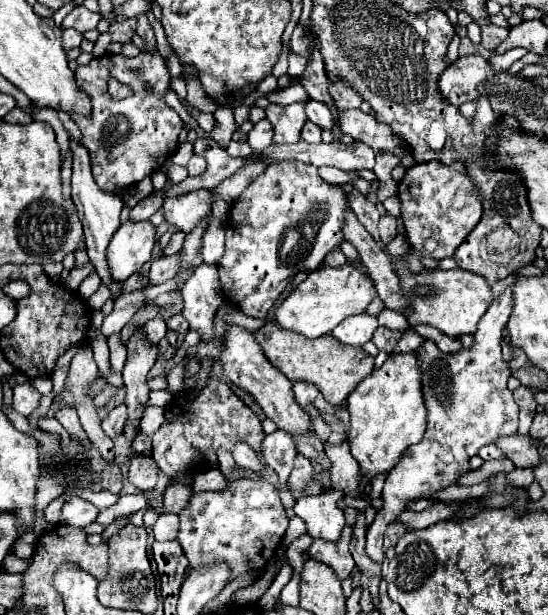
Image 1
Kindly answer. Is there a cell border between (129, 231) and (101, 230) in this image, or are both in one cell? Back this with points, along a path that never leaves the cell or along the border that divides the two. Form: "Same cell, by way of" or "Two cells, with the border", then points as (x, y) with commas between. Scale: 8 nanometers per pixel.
Two cells, with the border (121, 225), (110, 240), (107, 249), (107, 261), (111, 277), (114, 277), (115, 281), (123, 283)

